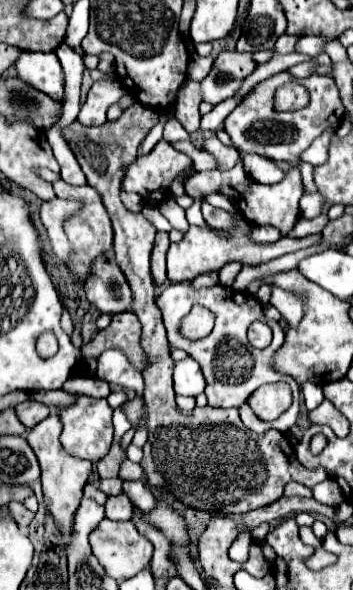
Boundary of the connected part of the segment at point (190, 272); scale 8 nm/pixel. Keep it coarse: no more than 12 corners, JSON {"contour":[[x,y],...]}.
{"contour":[[252,223],[216,235],[190,225],[168,251],[170,283],[238,261],[256,267],[322,243],[322,235],[258,245]]}

